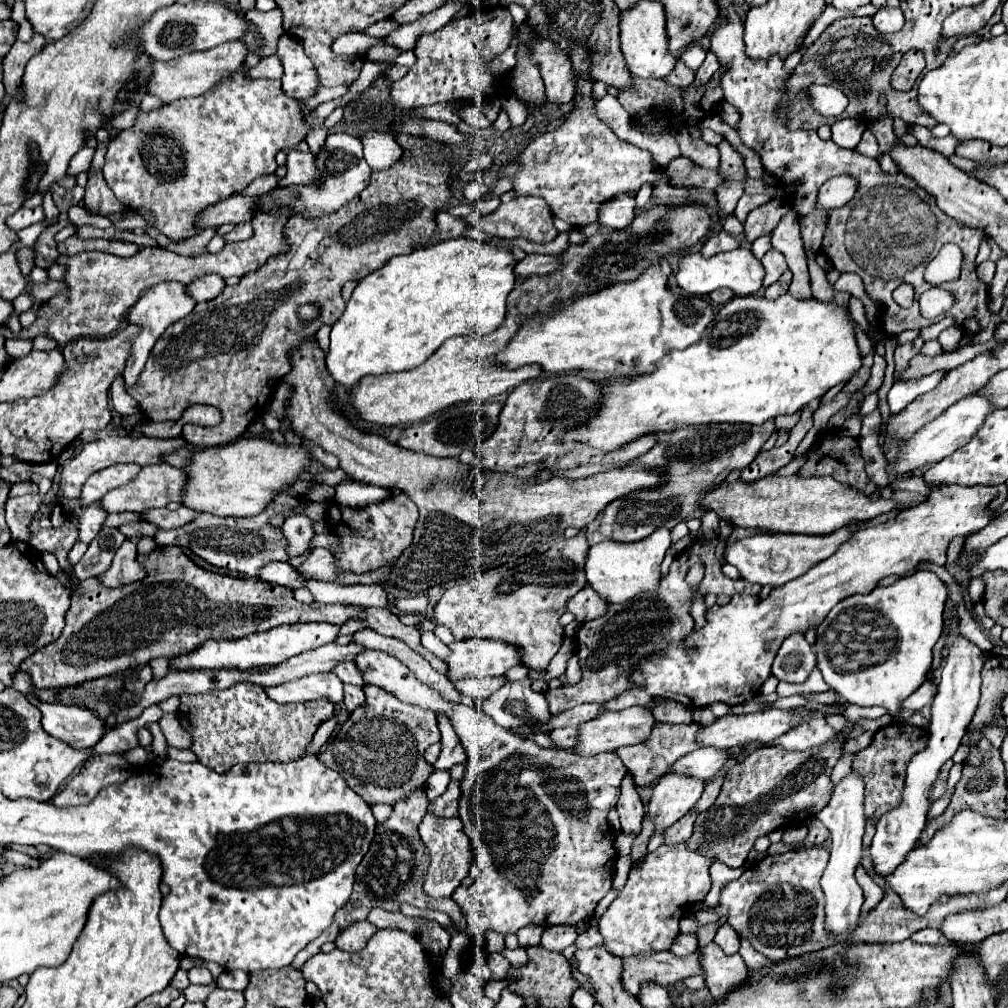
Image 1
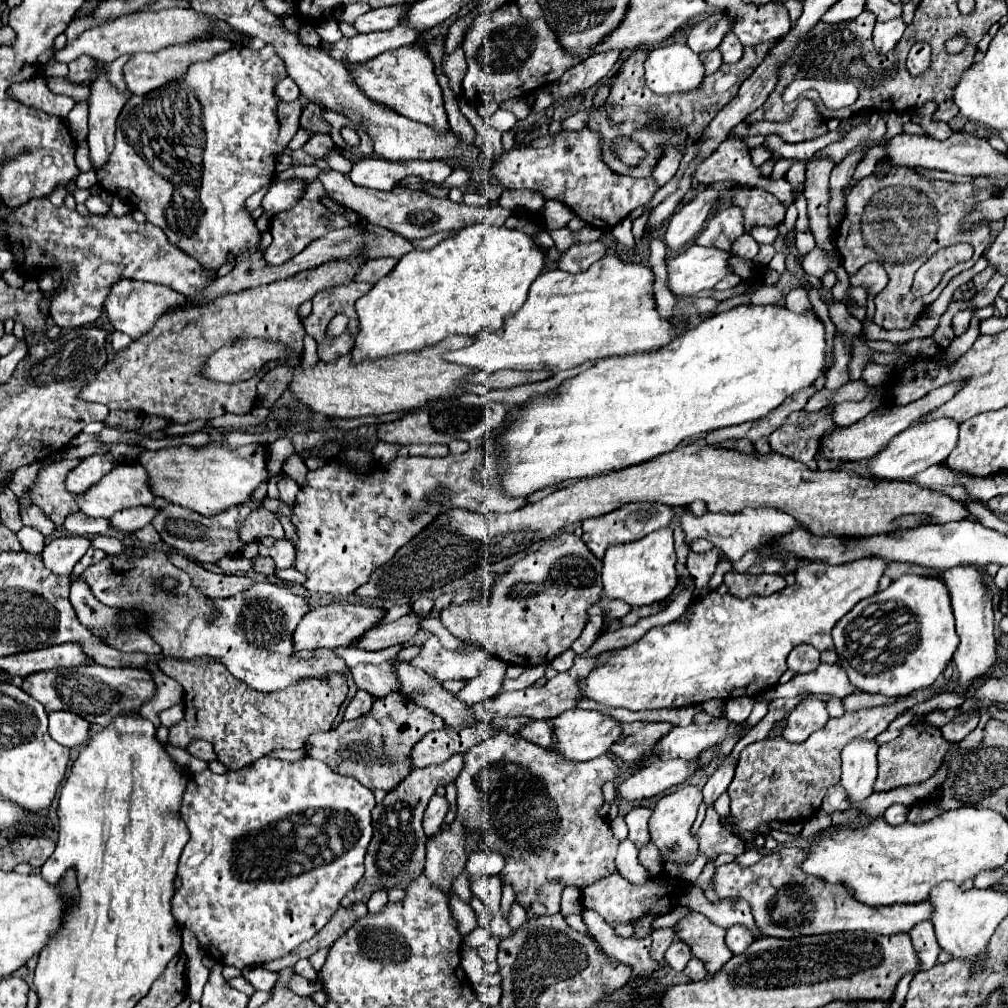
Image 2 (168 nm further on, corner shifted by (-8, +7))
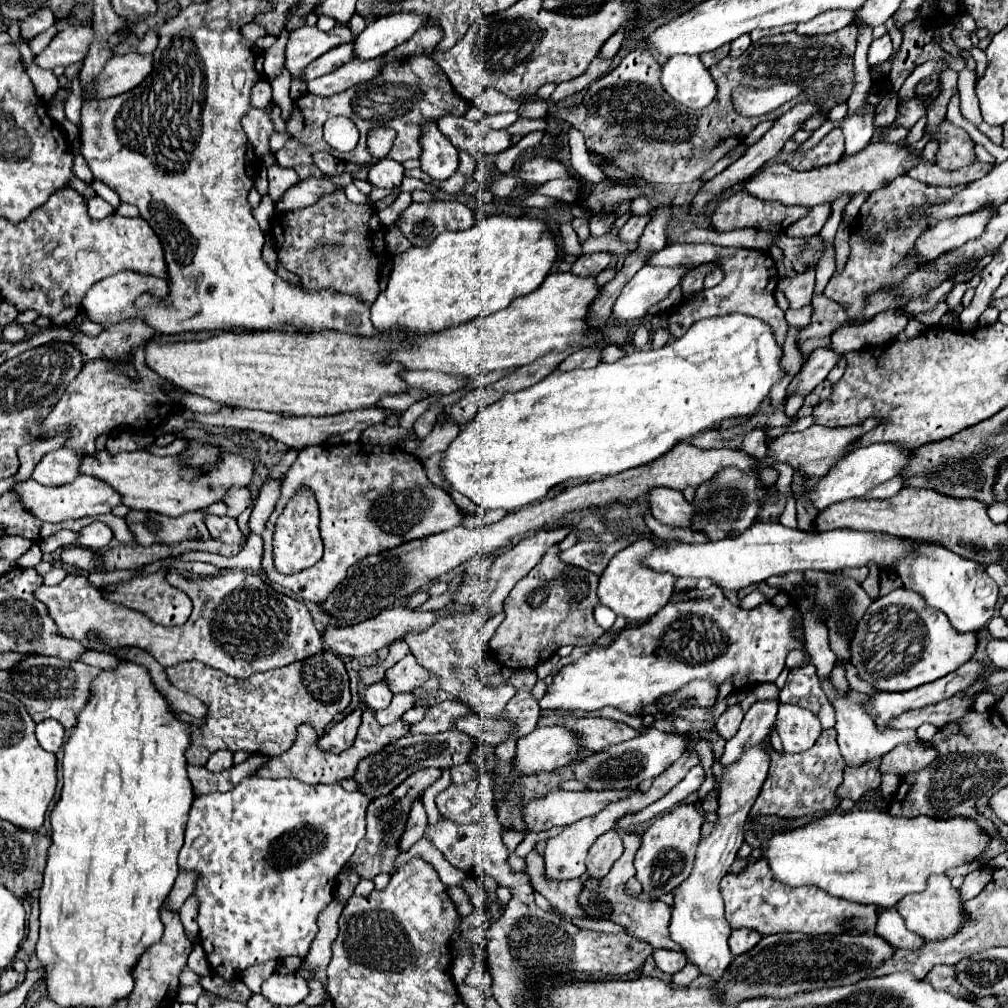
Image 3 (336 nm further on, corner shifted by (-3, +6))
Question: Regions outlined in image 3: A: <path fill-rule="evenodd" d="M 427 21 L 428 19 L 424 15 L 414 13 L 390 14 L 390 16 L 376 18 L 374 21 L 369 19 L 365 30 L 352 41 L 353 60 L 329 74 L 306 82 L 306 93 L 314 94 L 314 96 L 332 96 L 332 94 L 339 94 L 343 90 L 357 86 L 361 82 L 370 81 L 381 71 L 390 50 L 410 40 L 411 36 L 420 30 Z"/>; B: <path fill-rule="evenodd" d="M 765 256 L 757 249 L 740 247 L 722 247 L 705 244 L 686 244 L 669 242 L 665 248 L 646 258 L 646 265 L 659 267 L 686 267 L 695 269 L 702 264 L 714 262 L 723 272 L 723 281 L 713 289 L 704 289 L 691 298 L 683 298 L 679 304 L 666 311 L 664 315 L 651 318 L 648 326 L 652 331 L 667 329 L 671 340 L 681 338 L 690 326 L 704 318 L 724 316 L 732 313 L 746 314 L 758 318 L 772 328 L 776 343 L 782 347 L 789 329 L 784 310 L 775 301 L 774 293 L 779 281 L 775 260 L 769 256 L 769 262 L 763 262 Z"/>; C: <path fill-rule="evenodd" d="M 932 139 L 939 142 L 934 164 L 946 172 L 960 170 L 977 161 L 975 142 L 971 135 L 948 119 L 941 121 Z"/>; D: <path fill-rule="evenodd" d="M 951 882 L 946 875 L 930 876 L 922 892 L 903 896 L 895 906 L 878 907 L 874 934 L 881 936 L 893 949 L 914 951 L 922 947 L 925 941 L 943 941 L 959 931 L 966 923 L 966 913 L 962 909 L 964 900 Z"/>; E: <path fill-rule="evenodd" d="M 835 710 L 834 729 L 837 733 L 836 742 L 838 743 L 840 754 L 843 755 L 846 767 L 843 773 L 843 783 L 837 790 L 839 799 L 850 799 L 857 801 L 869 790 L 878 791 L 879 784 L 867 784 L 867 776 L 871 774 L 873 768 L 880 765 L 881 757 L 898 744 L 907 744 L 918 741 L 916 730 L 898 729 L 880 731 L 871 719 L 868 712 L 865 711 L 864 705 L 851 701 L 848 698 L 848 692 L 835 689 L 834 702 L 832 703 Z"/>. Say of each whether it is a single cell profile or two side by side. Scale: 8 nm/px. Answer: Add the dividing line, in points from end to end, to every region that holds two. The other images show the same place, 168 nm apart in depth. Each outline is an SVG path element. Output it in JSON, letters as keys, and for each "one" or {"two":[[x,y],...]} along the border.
{"A":{"two":[[387,56],[384,54],[373,59],[355,58],[353,60]]},"B":"one","C":"one","D":{"two":[[895,906],[904,925],[925,940]]},"E":{"two":[[880,758],[877,756],[856,766],[846,766]]}}

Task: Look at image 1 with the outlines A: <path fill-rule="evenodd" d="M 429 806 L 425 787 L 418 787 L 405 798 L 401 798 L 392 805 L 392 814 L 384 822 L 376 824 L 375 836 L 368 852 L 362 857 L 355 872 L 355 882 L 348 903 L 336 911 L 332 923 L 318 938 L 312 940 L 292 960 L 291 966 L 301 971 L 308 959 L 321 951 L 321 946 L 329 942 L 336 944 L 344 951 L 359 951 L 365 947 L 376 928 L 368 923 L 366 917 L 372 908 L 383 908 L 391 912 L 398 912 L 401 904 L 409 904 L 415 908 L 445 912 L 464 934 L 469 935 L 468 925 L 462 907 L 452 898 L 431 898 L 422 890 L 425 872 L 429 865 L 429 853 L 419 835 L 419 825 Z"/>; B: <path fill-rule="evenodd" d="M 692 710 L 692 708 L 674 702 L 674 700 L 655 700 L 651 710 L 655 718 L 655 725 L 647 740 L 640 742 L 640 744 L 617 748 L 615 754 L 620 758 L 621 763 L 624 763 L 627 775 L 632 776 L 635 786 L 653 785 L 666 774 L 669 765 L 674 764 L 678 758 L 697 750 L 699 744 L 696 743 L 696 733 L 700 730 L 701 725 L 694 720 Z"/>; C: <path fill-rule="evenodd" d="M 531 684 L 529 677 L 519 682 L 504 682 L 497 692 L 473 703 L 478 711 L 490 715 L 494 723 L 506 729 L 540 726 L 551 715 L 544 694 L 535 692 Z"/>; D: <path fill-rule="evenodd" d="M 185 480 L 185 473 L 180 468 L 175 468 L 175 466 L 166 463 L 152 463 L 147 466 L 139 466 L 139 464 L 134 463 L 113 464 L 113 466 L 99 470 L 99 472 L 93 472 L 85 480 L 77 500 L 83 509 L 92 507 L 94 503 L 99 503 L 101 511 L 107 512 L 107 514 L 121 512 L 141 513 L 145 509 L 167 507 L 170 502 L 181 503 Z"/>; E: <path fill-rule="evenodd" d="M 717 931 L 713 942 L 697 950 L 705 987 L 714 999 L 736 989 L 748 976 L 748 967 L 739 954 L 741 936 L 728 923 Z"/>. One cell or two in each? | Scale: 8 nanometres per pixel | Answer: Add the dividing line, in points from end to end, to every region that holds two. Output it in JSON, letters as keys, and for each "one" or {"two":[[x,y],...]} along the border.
{"A":{"two":[[365,920],[362,919],[350,923],[335,938],[333,943]]},"B":{"two":[[695,721],[690,723],[658,721],[655,723]]},"C":"one","D":{"two":[[141,466],[136,474],[125,483],[107,491],[100,498],[99,502]]},"E":{"two":[[713,942],[728,955],[738,953]]}}

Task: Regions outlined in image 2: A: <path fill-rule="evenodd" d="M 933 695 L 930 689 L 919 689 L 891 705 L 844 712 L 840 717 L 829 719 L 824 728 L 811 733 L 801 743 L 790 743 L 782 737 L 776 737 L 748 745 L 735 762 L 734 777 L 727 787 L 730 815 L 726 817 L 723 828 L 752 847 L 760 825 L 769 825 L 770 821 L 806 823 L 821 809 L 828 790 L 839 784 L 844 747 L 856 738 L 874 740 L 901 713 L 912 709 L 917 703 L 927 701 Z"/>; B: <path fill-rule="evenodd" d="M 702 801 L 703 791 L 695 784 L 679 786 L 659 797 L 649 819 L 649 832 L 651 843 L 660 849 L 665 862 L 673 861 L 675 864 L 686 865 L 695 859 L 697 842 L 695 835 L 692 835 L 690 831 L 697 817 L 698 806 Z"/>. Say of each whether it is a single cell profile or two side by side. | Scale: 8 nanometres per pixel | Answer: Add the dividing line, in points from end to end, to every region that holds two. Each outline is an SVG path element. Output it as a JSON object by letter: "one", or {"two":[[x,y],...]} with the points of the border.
{"A":"one","B":"one"}

